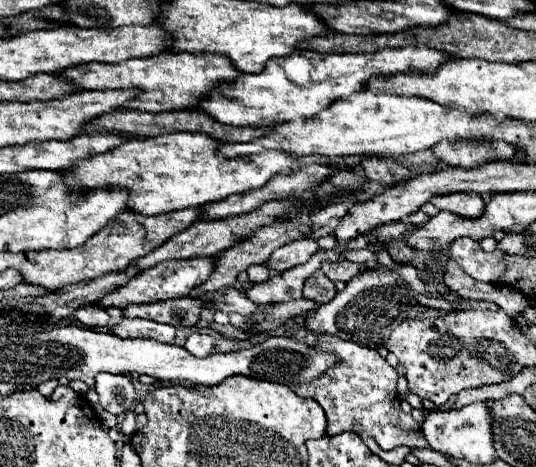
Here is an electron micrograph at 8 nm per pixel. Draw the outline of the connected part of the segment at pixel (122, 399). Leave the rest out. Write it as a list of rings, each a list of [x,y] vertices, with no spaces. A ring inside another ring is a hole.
[[[97,375],[95,387],[99,393],[99,401],[105,411],[113,415],[123,415],[125,411],[133,409],[135,403],[135,389],[129,377],[125,375]]]

